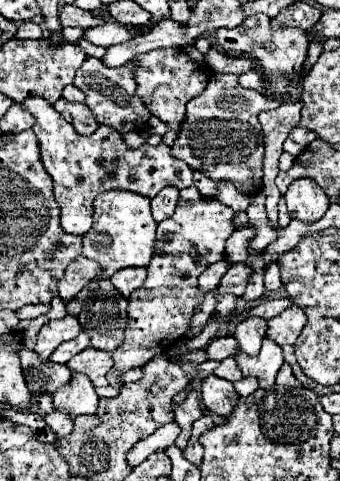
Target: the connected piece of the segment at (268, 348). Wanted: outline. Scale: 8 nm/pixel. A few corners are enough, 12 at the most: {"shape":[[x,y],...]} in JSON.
{"shape":[[264,338],[258,356],[238,354],[244,376],[274,384],[284,364],[280,346]]}

